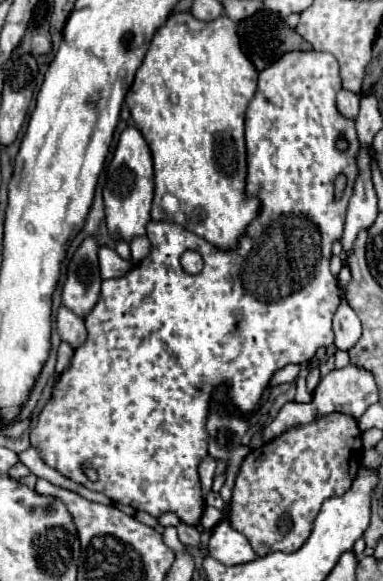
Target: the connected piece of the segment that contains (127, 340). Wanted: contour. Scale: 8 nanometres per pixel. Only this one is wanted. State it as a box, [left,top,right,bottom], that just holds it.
[30,50,360,526]

